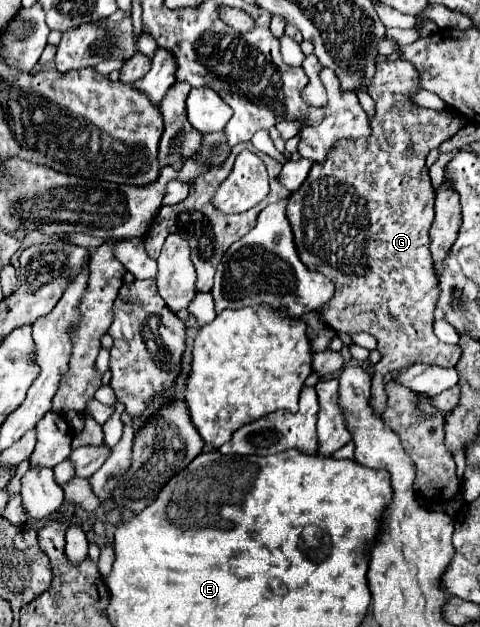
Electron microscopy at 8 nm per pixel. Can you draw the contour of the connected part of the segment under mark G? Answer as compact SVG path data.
M394 60L394 62L380 62L378 70L376 70L376 78L372 80L372 86L368 88L368 94L374 98L376 102L376 114L370 122L372 126L372 138L362 138L356 142L340 142L340 146L336 146L336 150L332 150L332 154L328 154L328 158L324 160L324 164L314 164L310 174L308 174L308 182L304 182L304 186L300 186L300 190L296 190L294 194L290 194L290 202L288 202L288 220L292 222L292 230L294 230L294 238L296 238L296 246L300 252L300 260L310 268L316 270L324 276L328 276L334 284L336 284L336 294L332 298L332 302L328 302L328 306L324 306L324 310L320 310L324 322L328 322L328 326L332 326L336 332L368 332L376 338L378 342L378 352L382 354L380 360L374 367L374 375L372 378L372 396L370 396L370 406L374 408L374 412L378 416L382 416L382 412L386 410L386 390L384 390L384 375L394 370L404 370L412 364L436 364L436 366L456 366L456 362L460 360L460 346L448 346L436 340L436 336L432 334L432 322L434 322L434 308L436 308L436 298L438 298L438 278L436 274L432 274L432 256L428 254L428 228L432 224L434 218L434 192L432 192L432 184L430 184L430 176L428 176L428 168L424 166L426 156L432 148L438 148L444 140L448 140L450 136L454 136L464 122L458 120L456 116L448 114L448 112L434 112L428 108L420 108L412 102L412 94L414 90L418 92L420 86L420 74L416 72L416 68L412 66L412 62L406 60Z

